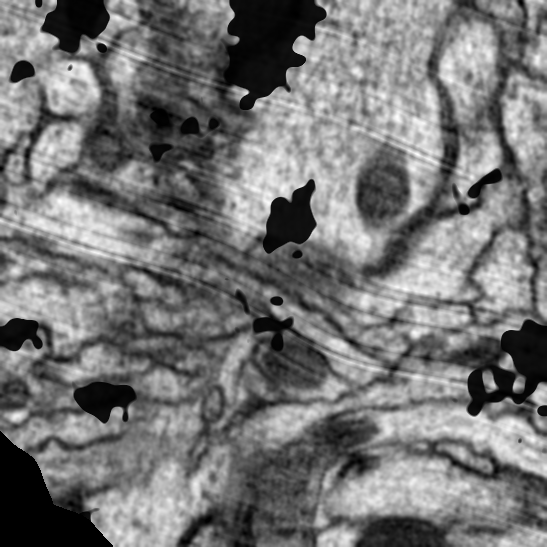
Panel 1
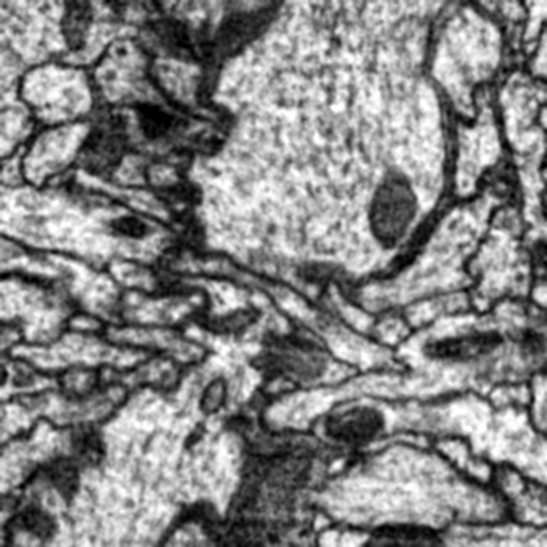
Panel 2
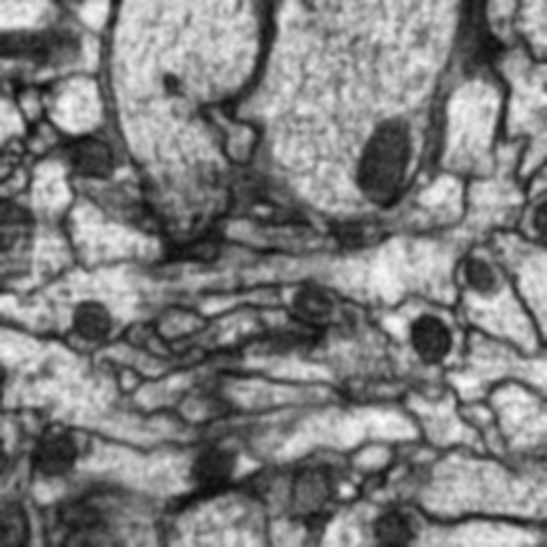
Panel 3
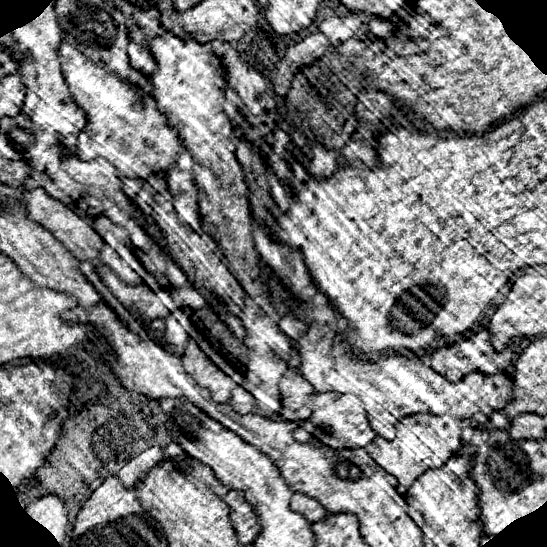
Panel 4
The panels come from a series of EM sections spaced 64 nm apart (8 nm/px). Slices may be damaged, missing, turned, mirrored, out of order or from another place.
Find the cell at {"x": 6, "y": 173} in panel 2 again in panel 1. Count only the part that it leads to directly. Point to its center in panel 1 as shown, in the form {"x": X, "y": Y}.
{"x": 15, "y": 167}

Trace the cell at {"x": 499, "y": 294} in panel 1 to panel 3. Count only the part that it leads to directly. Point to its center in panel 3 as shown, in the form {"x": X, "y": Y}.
{"x": 490, "y": 305}

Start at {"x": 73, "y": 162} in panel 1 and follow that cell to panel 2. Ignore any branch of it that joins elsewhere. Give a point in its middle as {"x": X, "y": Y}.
{"x": 55, "y": 149}

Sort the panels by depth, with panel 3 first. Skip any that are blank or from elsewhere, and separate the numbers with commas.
3, 4, 1, 2

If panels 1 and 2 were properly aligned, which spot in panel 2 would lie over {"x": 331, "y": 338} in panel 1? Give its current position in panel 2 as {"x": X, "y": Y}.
{"x": 333, "y": 326}

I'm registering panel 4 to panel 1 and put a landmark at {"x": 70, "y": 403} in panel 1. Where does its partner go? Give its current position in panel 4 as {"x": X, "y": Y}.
{"x": 49, "y": 182}

